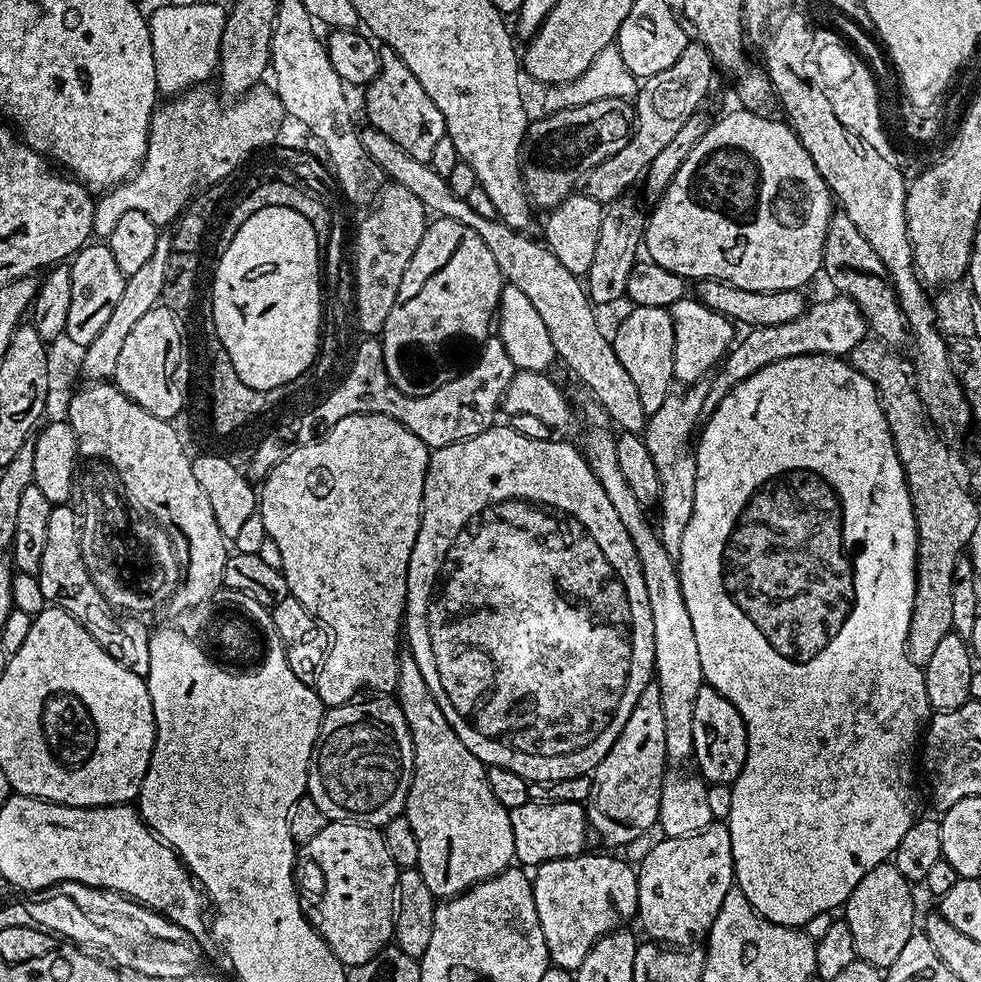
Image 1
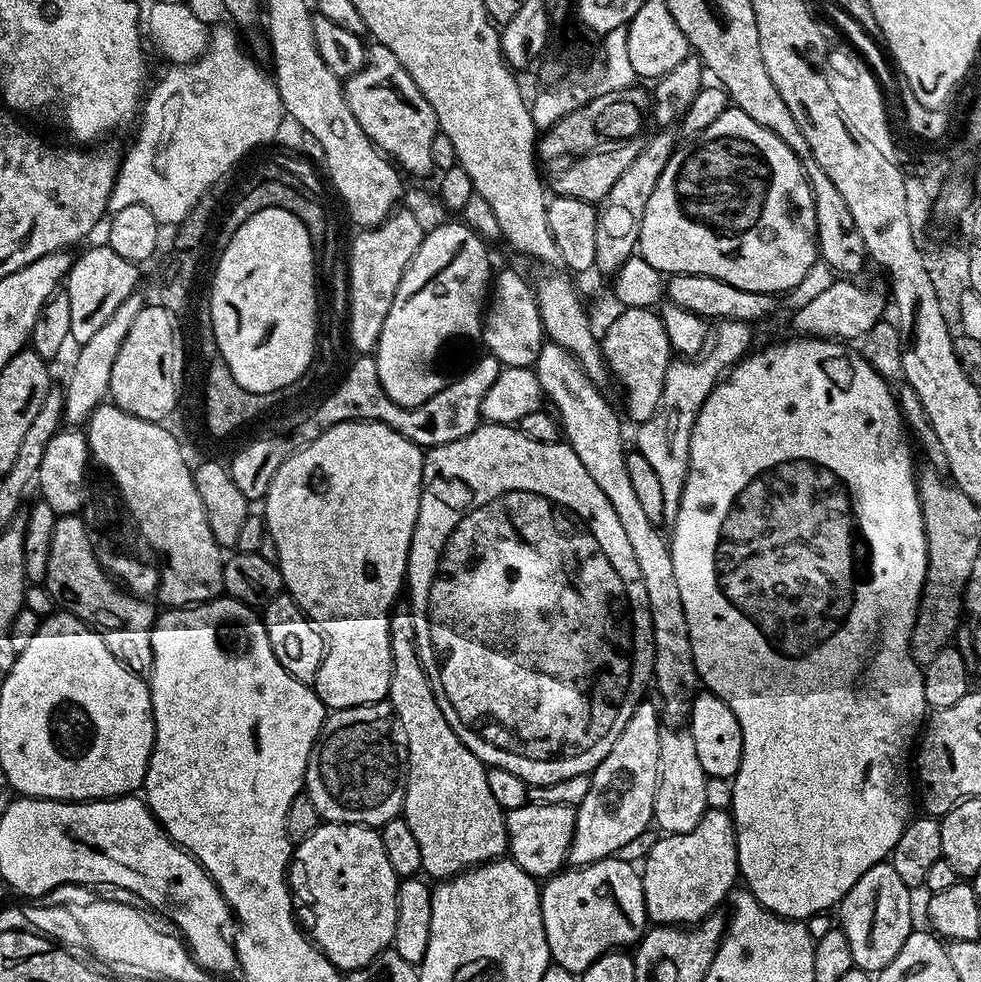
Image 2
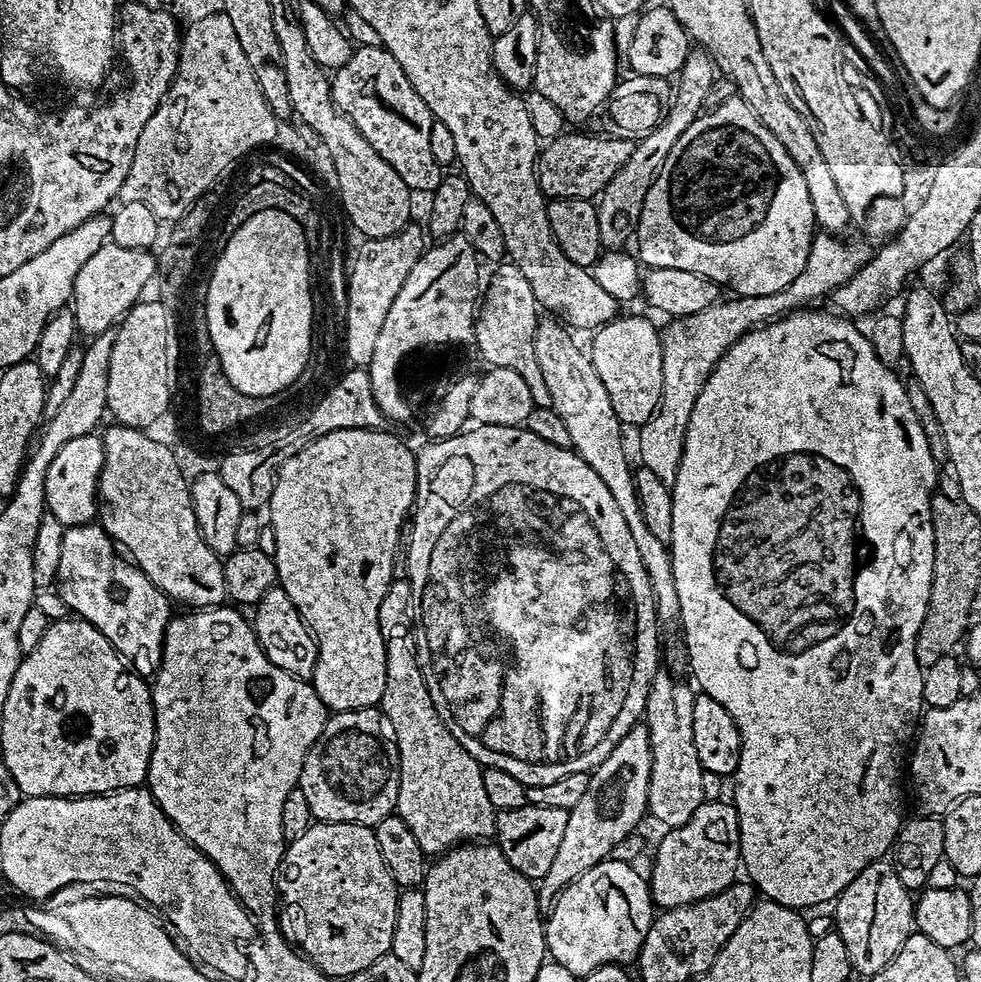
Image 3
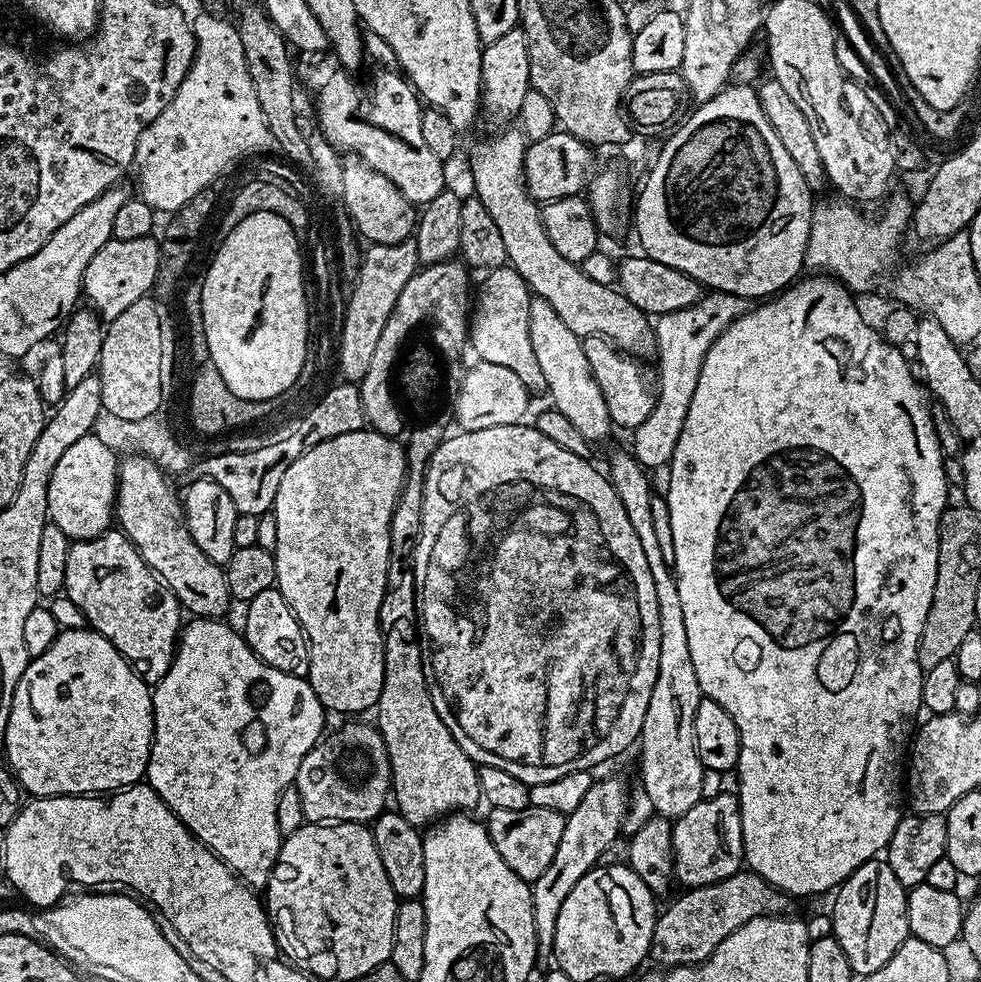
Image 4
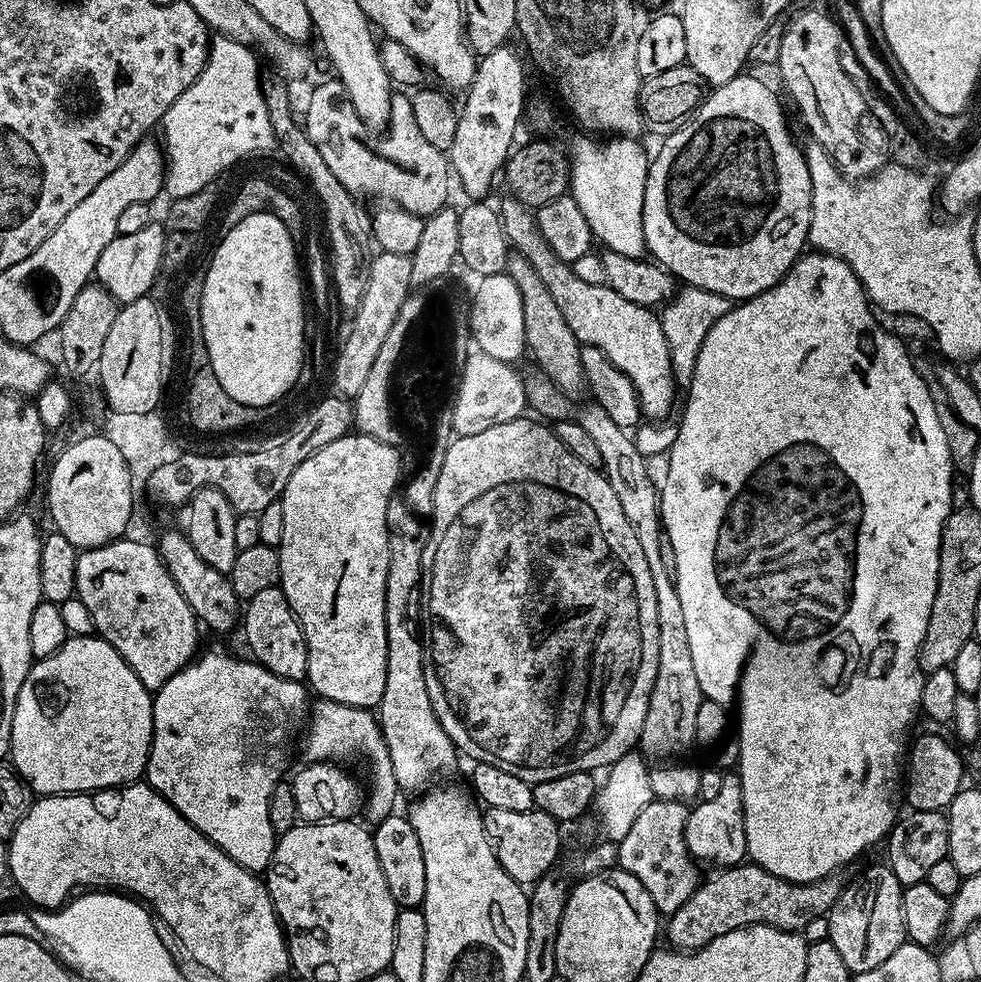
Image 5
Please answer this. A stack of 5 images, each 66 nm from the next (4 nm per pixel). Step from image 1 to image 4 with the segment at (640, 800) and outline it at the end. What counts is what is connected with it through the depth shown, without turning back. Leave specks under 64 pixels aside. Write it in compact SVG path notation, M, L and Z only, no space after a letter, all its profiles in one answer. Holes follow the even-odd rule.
M622 777L613 780L593 782L586 798L582 798L578 810L567 813L562 842L558 842L558 850L550 866L542 874L542 878L531 881L532 905L534 906L534 934L536 935L536 963L551 965L554 960L554 930L558 930L558 914L562 910L562 902L574 886L578 886L578 878L582 878L592 868L600 864L600 855L610 842L614 842L624 826L624 818L630 811L630 791Z

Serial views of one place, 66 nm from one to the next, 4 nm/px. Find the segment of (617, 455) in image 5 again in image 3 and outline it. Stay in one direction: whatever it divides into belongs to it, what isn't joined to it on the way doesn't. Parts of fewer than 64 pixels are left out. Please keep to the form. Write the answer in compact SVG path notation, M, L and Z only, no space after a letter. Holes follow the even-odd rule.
M665 670L657 671L648 692L644 716L650 734L650 788L647 792L648 812L666 828L677 828L689 821L698 806L704 803L704 768L694 750L694 688L691 683L675 680Z

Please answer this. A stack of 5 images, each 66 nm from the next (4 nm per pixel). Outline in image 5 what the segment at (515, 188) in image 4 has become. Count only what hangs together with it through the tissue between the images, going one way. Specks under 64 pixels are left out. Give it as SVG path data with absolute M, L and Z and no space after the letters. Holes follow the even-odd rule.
M507 198L498 204L500 221L508 243L542 278L546 290L550 290L558 310L562 310L562 318L566 318L566 326L576 332L576 339L581 345L598 346L622 374L634 382L634 390L638 394L641 417L652 422L660 422L672 408L672 399L676 396L678 385L676 375L672 373L670 348L666 346L666 334L662 334L659 315L651 307L644 307L636 302L622 298L621 294L608 287L606 283L591 284L582 282L578 274L574 274L571 264L565 264L546 246L546 238L536 225L535 215L525 208L519 200Z

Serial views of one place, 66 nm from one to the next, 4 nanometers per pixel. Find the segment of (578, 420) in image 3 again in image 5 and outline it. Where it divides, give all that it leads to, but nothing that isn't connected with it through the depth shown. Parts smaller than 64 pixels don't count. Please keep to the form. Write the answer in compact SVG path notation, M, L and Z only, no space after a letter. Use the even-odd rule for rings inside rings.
M518 254L508 257L508 267L506 273L517 283L518 291L522 298L523 321L525 323L525 342L527 351L536 359L535 367L551 378L563 392L576 394L579 388L585 387L584 371L580 361L581 343L576 339L576 332L566 326L566 318L562 318L562 310L558 310L558 305L554 302L550 290L546 290L546 284Z

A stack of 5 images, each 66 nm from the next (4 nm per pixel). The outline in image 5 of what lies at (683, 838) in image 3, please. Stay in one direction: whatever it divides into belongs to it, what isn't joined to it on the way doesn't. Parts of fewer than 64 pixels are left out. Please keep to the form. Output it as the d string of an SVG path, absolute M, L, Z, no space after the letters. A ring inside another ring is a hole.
M724 774L720 780L720 789L709 800L693 807L688 814L684 836L688 839L692 859L697 862L705 860L708 864L720 864L721 869L739 864L748 855L746 846L746 826L744 825L744 799L740 777L736 774Z

